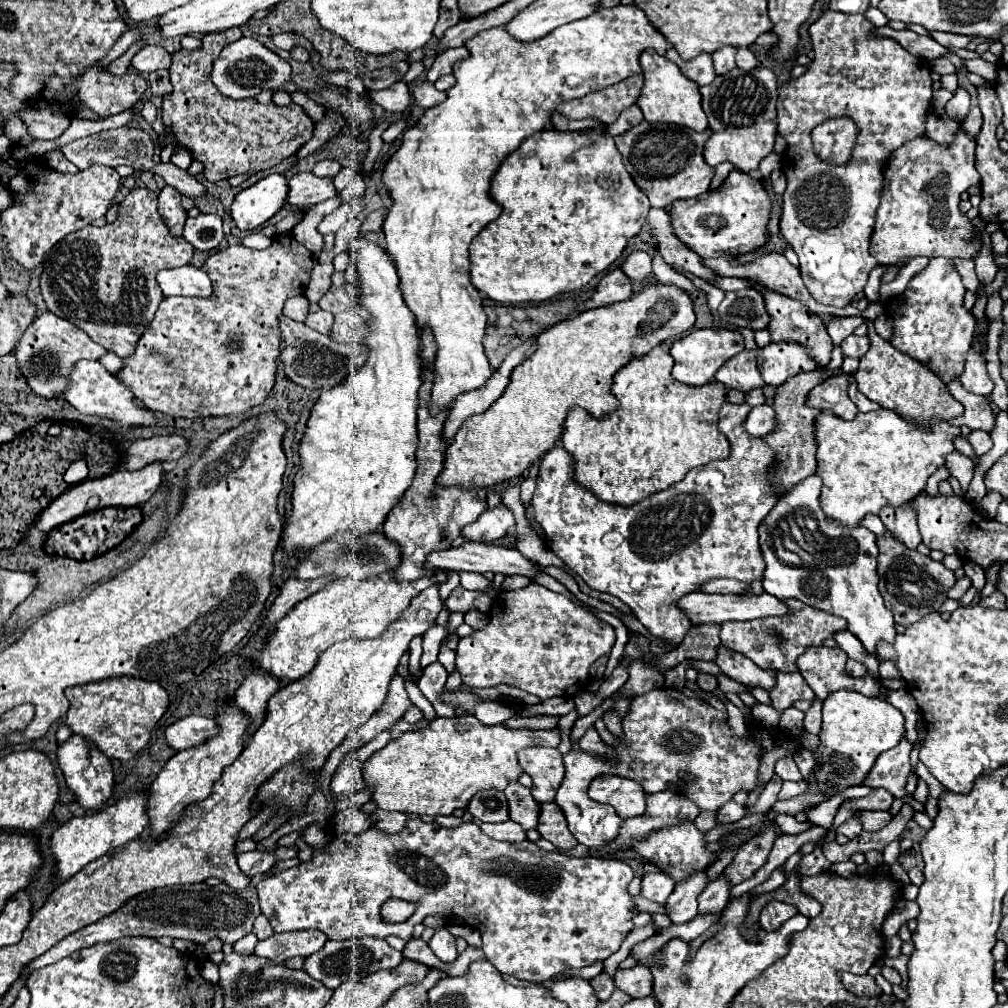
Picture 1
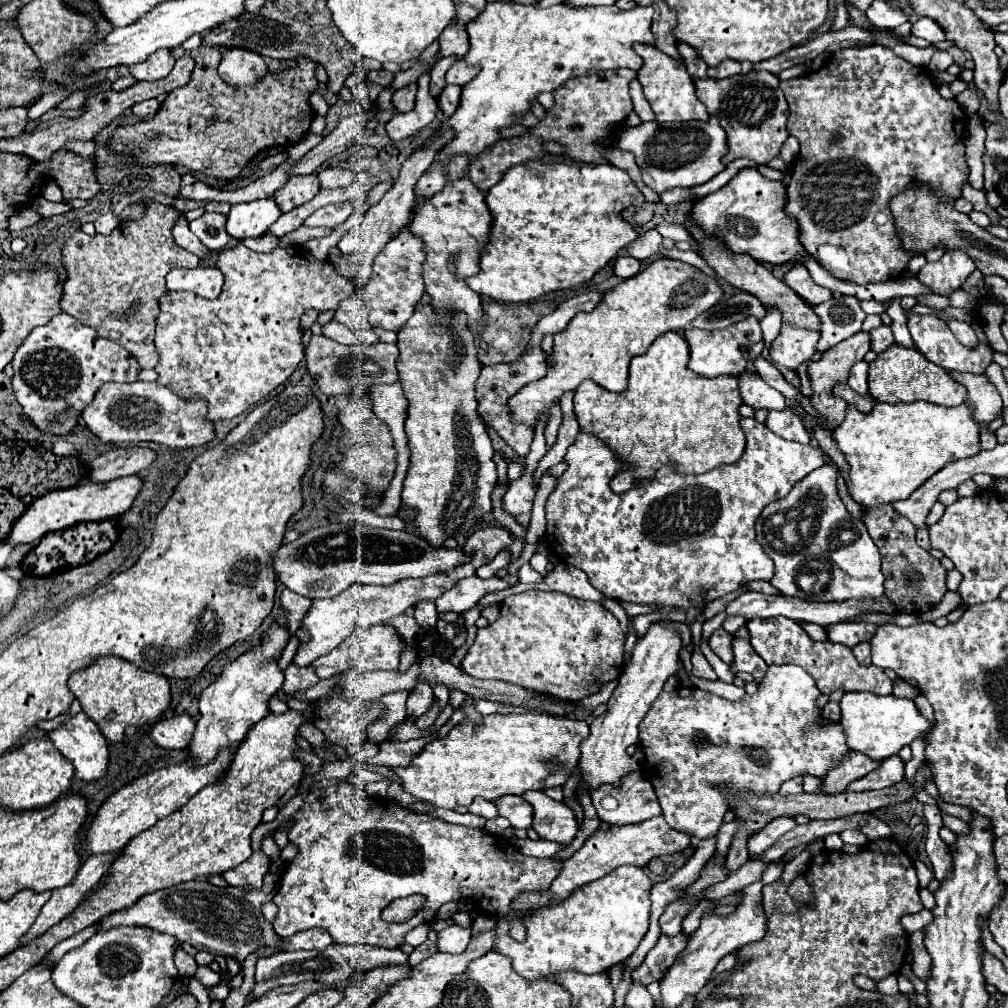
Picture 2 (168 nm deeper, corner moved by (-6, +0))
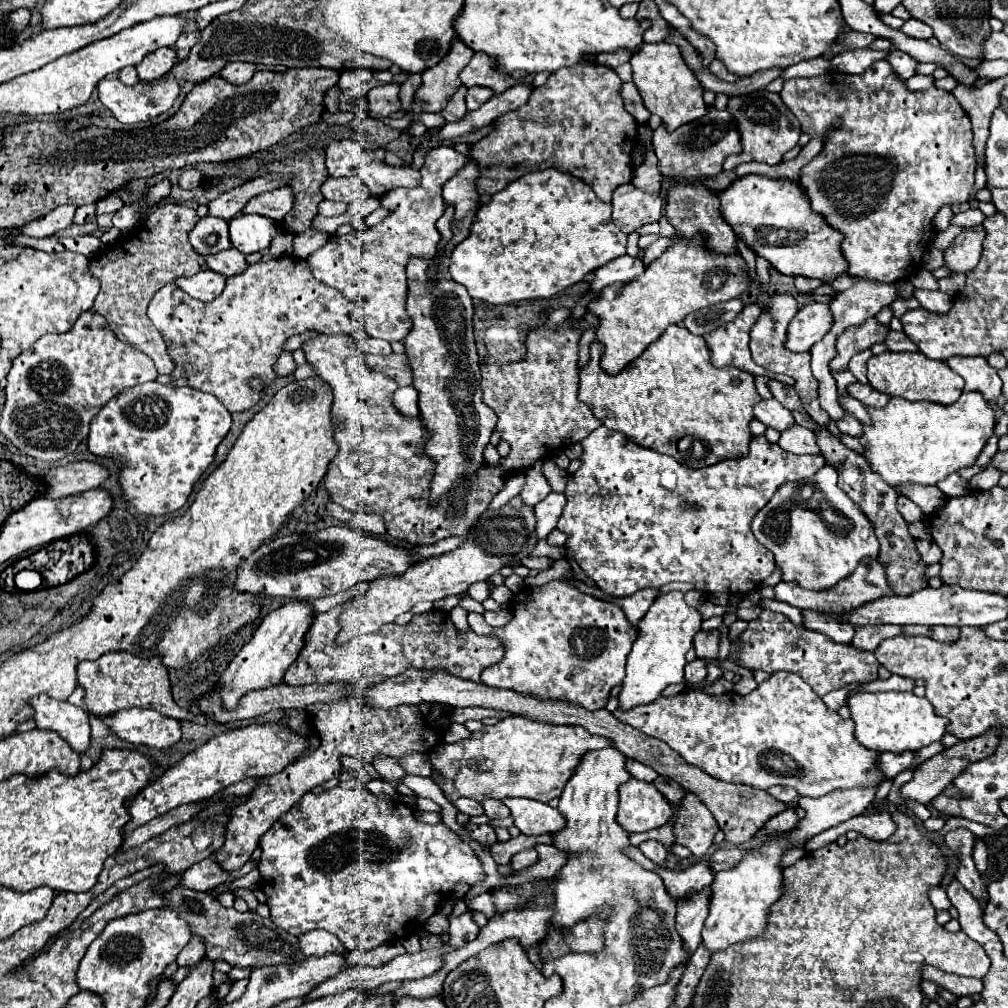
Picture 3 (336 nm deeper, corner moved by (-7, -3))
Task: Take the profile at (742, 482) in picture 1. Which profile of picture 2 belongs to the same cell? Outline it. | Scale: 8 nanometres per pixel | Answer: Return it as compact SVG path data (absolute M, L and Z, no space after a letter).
M741 419L741 427L747 437L747 447L737 463L721 465L701 475L683 475L671 465L665 465L659 467L651 479L639 479L623 493L615 493L609 483L619 471L627 469L627 463L599 437L579 431L565 455L569 467L547 499L545 545L561 563L565 561L567 565L583 569L589 583L603 595L639 605L657 603L661 609L683 607L687 611L687 625L695 621L695 615L701 613L709 601L723 597L749 581L769 581L773 563L755 541L755 519L767 503L787 495L799 479L825 465L825 461L817 447L779 439L757 419Z

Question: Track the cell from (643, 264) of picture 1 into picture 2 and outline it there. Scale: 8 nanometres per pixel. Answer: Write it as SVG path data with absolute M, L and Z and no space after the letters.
M617 257L615 265L613 265L613 273L621 279L629 279L633 275L637 275L641 271L641 261L633 259L633 257Z

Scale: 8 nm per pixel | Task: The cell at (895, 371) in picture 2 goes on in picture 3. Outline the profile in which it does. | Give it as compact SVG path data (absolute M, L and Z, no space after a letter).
M884 352L868 360L868 382L882 394L900 396L906 400L932 400L938 404L954 404L960 394L964 380L954 374L946 362L930 360L920 352Z

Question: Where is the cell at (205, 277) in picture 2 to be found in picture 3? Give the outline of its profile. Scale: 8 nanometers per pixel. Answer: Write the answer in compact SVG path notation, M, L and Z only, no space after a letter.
M200 270L194 276L184 276L184 278L176 278L174 284L184 290L186 294L190 294L196 300L202 302L210 302L216 296L220 296L220 292L224 290L226 284L226 276L212 272L212 270Z

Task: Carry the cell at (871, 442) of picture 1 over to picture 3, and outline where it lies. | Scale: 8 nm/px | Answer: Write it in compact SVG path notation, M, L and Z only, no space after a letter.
M964 392L960 400L950 406L926 400L908 402L904 398L890 398L890 402L880 410L868 408L868 414L870 420L874 422L868 426L862 424L862 436L858 438L860 444L864 446L862 456L868 460L870 470L880 474L882 480L892 488L900 488L904 484L922 484L922 486L936 484L944 480L948 474L958 472L964 466L972 466L980 456L986 440L994 432L994 412L978 392Z

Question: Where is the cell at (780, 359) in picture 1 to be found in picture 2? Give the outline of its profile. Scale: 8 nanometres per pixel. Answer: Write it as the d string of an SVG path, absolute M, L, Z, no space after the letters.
M783 325L769 353L775 363L781 363L787 369L795 371L801 363L809 361L815 355L817 341L819 341L819 331Z

